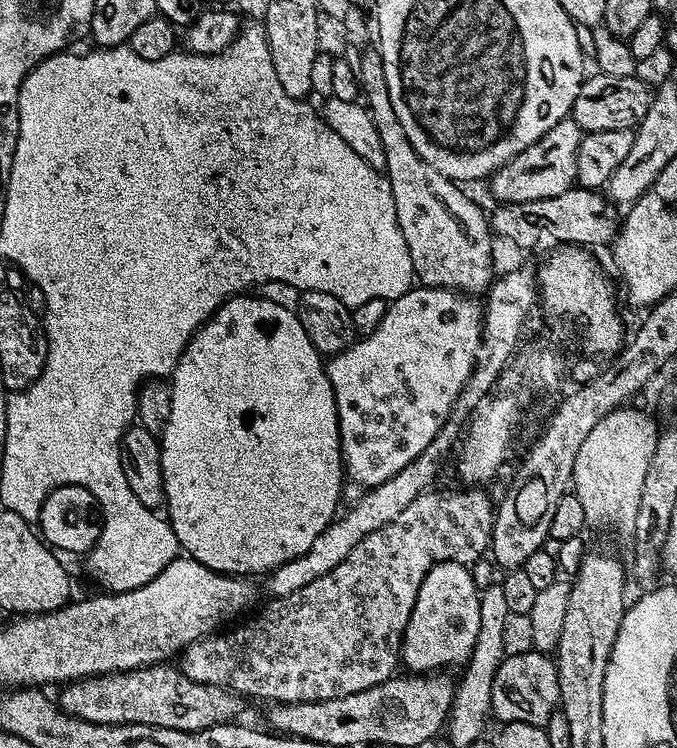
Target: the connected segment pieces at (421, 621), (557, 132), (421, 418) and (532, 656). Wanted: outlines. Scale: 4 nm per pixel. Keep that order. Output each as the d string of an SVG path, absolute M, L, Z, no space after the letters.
M458 562L436 564L422 578L418 598L402 641L402 664L409 673L431 674L448 670L451 664L463 665L478 638L480 592L469 565Z
M570 118L560 120L538 142L506 162L490 177L492 196L500 204L534 202L538 198L554 198L576 184L576 154L582 129Z
M414 286L402 296L391 301L387 307L381 324L369 336L361 336L355 342L342 349L327 361L326 367L330 386L334 390L334 402L338 410L338 426L340 427L340 459L344 461L344 470L349 481L361 484L361 489L367 490L379 486L398 474L404 466L410 465L418 458L418 454L430 445L442 424L450 414L451 406L458 398L467 379L470 378L472 367L475 365L475 352L478 350L483 307L475 297L465 293L456 293L447 288L430 288L427 286Z
M535 650L505 655L490 686L491 715L504 724L529 724L544 728L560 703L558 670L551 655Z

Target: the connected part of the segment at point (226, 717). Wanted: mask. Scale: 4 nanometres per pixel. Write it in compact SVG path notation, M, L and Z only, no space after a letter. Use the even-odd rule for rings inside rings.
M171 663L151 664L107 676L85 676L59 689L58 706L70 716L95 724L145 724L183 732L201 732L235 721L245 701L229 688L191 681Z

